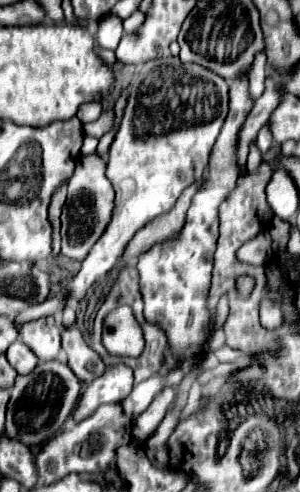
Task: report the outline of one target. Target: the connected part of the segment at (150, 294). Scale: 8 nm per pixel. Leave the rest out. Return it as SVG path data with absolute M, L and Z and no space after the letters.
M240 75L230 83L230 111L224 121L224 127L216 139L214 153L210 157L210 165L206 169L206 183L194 195L192 205L188 209L188 219L184 231L178 239L154 245L138 259L140 273L140 293L144 299L144 317L150 323L162 325L168 335L168 343L174 353L184 361L186 355L196 355L202 343L210 335L210 315L206 309L208 287L212 279L212 255L216 251L218 241L218 207L230 195L238 179L238 169L234 169L234 141L238 139L238 129L250 113L254 99L248 91L248 77Z

